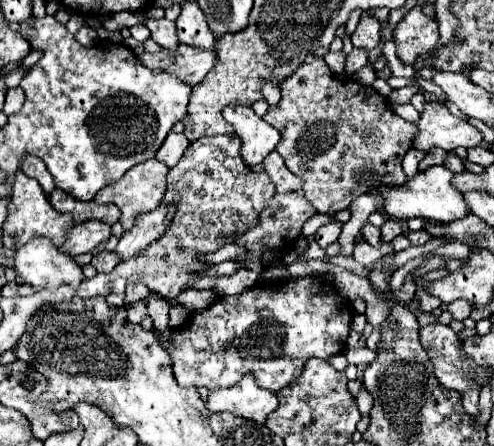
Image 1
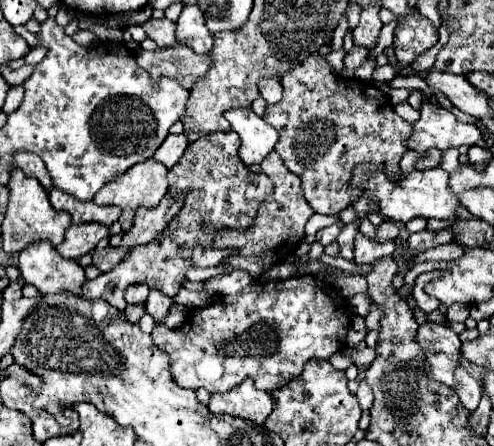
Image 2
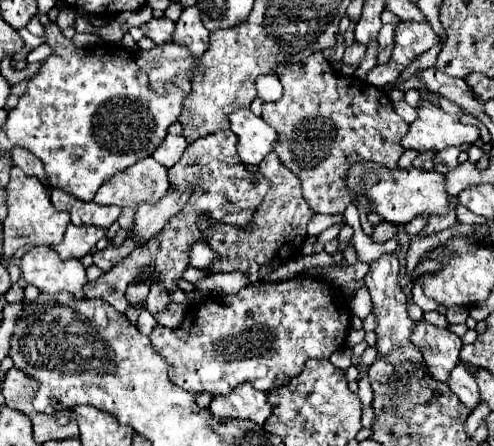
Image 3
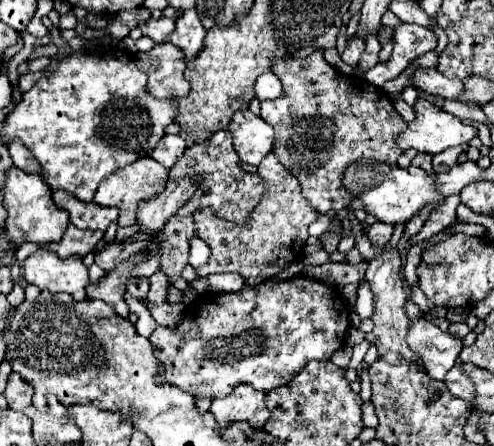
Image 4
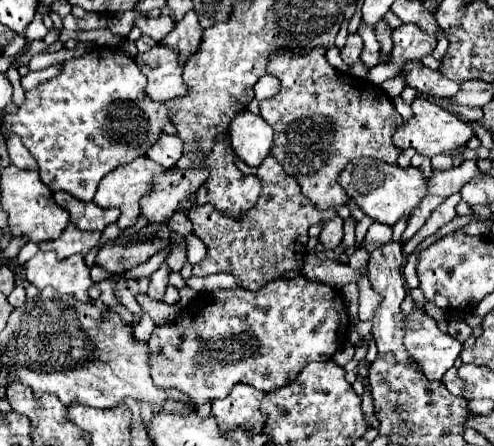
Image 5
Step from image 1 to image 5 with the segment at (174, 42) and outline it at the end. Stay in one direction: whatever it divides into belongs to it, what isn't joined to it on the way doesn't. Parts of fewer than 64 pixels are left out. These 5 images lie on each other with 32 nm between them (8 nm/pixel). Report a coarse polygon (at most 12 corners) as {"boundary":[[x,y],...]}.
{"boundary":[[138,16],[134,26],[160,42],[172,28],[170,16]]}

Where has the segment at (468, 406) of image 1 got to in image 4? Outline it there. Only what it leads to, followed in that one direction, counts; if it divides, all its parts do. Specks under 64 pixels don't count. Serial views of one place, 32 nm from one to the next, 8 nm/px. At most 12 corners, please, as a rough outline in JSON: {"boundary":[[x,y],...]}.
{"boundary":[[448,372],[444,384],[454,396],[474,400],[474,384],[460,372]]}

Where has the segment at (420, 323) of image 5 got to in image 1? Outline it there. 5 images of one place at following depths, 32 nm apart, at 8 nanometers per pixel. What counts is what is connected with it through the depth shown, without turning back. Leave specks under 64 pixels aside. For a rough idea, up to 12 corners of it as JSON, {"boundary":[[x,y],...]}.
{"boundary":[[444,324],[420,328],[434,376],[464,392],[476,380],[456,332]]}

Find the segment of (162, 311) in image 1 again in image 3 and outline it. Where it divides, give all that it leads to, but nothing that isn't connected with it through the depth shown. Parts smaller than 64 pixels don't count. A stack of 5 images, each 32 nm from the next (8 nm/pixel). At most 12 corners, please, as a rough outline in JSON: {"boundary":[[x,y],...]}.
{"boundary":[[154,280],[146,308],[156,314],[170,304],[168,292]]}

